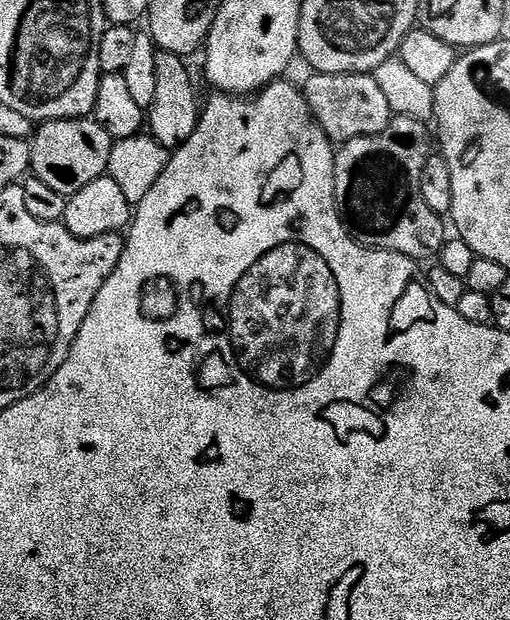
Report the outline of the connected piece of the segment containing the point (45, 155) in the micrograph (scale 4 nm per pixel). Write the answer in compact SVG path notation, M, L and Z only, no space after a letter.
M94 119L43 122L30 141L31 176L42 179L46 187L54 187L59 193L77 193L86 183L94 183L94 179L107 174L113 144L113 137Z

